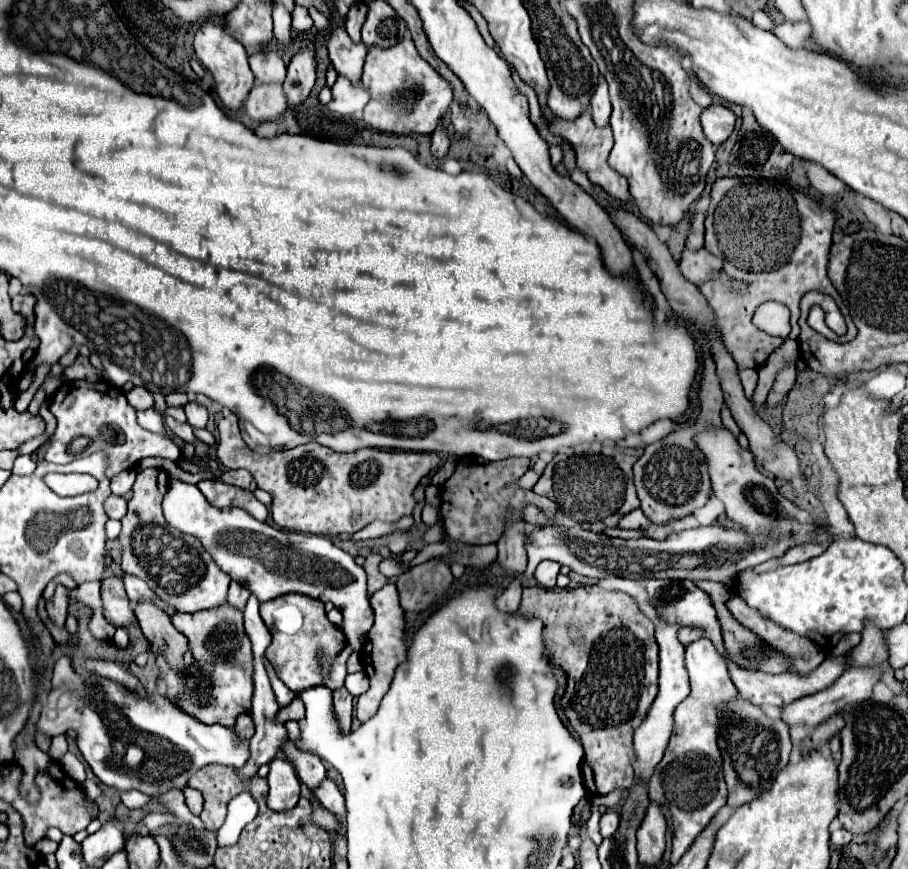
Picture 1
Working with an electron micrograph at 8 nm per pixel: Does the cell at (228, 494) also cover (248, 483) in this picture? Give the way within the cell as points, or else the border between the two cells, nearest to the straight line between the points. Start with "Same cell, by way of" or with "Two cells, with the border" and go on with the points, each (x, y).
Two cells, with the border (218, 477), (222, 481), (224, 481), (224, 483), (229, 483), (230, 485), (240, 487), (240, 489), (247, 489), (248, 491), (254, 492)

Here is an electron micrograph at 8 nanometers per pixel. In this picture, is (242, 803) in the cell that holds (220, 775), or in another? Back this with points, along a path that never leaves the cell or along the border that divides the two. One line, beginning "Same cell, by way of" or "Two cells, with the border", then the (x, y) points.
Two cells, with the border (216, 828), (224, 824), (225, 816), (227, 815), (228, 801), (230, 801), (232, 797), (238, 795), (238, 793), (248, 790)

